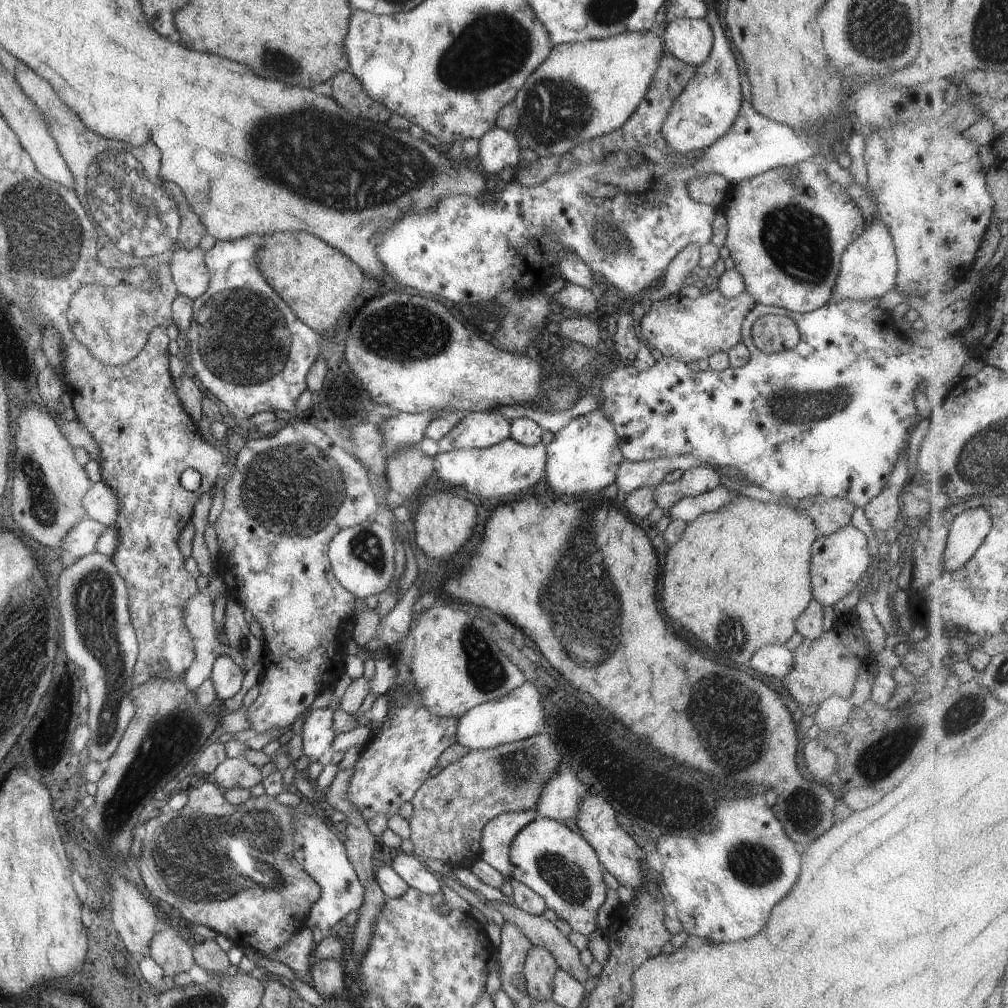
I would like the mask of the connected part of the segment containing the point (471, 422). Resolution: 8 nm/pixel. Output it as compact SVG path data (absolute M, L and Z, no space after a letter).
M470 411L437 440L439 451L484 448L510 437L510 421L501 414Z

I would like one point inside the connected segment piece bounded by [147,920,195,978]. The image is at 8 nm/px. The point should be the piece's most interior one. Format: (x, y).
(173, 955)

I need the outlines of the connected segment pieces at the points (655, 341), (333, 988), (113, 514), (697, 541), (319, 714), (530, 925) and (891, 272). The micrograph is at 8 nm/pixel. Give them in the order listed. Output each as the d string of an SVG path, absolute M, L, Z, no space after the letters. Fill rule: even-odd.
M715 287L692 300L673 293L647 304L647 310L641 314L639 328L641 336L663 357L689 363L708 358L713 352L727 353L729 348L740 342L741 322L754 305L751 296L744 291L729 299L723 298Z
M329 958L311 962L307 974L311 975L311 986L319 996L323 998L333 998L335 994L343 994L347 978L344 976L343 963Z
M102 480L94 482L85 492L82 505L86 518L96 520L106 527L113 526L118 515L118 498Z
M736 493L735 496L731 496L731 500L725 506L721 506L715 512L701 514L693 522L687 523L678 542L669 546L664 563L661 565L661 571L663 573L661 574L661 584L663 585L663 588L661 588L661 606L663 606L665 614L671 620L677 620L685 630L689 630L705 646L709 646L719 658L733 660L735 664L745 664L751 658L751 654L755 650L759 650L761 646L765 646L766 643L785 644L796 632L796 617L807 608L808 603L812 599L811 576L809 573L810 547L817 537L813 520L809 516L805 516L805 514L799 514L796 508L789 508L785 504L775 504L772 501L762 502Z
M328 707L307 712L300 736L303 741L303 755L309 758L310 763L317 761L317 758L328 750L336 736L332 714Z
M507 902L487 904L499 911L505 922L515 924L532 946L547 950L553 956L556 966L567 972L571 978L579 983L584 983L589 978L587 967L580 962L580 952L549 920L541 915L526 914Z
M878 218L864 232L851 242L840 257L839 271L835 276L835 284L831 288L829 299L865 300L865 298L880 298L884 293L894 288L896 280L896 254L887 226Z

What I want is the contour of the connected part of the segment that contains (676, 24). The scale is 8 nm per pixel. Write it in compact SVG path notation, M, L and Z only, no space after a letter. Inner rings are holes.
M675 18L666 24L662 41L665 52L683 64L699 67L712 50L713 32L703 19Z

